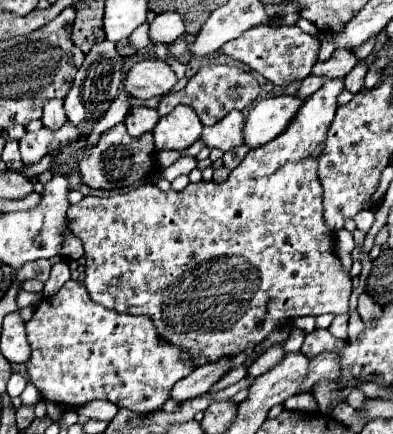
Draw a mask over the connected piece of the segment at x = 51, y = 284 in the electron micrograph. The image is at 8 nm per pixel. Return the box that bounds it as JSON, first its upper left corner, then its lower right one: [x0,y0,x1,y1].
[43,259,71,297]

